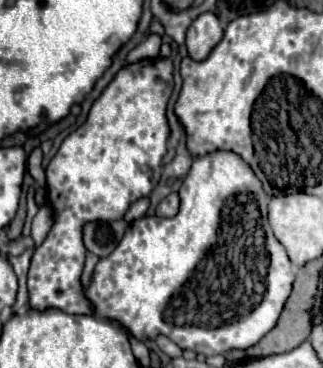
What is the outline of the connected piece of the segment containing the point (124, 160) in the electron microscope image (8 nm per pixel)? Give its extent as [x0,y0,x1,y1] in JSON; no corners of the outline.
[28,59,174,315]

